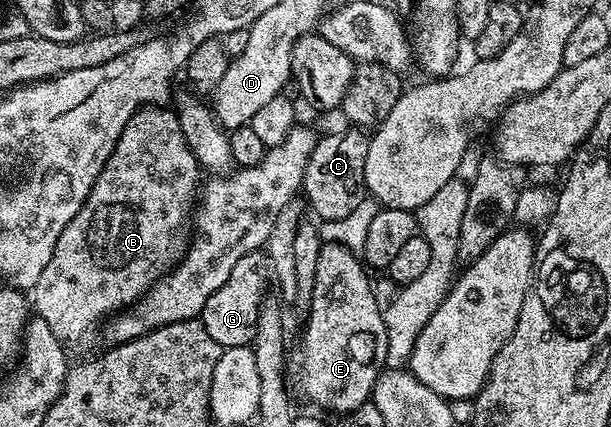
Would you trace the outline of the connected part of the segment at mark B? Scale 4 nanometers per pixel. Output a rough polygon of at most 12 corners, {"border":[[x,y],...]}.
{"border":[[139,108],[32,289],[71,346],[180,256],[200,192]]}

